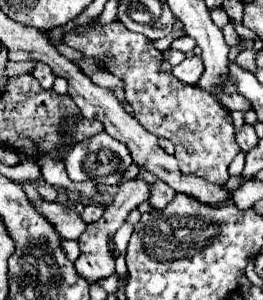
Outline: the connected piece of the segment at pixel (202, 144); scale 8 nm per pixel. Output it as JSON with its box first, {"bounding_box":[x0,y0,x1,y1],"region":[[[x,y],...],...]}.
{"bounding_box":[63,18,241,184],"region":[[[91,18],[87,24],[65,32],[63,44],[79,50],[87,58],[103,60],[107,70],[121,78],[125,102],[133,108],[133,116],[147,132],[157,138],[169,138],[175,144],[175,158],[183,174],[193,174],[213,184],[227,182],[227,168],[241,152],[235,142],[235,128],[229,110],[215,102],[211,94],[199,90],[199,86],[179,82],[173,74],[163,72],[163,54],[147,36],[127,30],[119,20],[107,26],[97,26],[97,18]]]}

